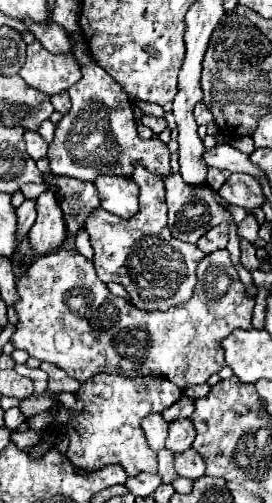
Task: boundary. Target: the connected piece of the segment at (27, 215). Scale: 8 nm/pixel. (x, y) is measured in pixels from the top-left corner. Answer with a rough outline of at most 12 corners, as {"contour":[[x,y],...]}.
{"contour":[[24,200],[16,210],[18,238],[28,236],[34,220],[34,200]]}

